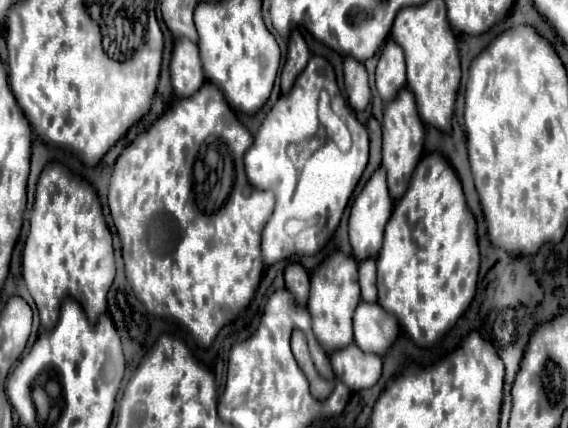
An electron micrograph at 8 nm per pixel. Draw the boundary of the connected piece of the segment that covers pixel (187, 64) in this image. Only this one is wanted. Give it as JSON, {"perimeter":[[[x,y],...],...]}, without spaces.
{"perimeter":[[[186,38],[176,42],[170,62],[170,78],[178,98],[188,98],[200,90],[204,84],[204,72],[200,70],[198,46],[194,42],[188,42]]]}

